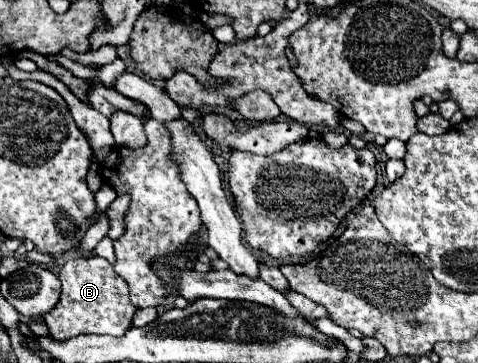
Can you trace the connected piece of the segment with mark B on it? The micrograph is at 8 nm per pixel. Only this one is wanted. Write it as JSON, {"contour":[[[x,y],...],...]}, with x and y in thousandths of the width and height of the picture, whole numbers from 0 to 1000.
{"contour":[[[197,705],[197,711],[151,711],[142,716],[130,744],[126,744],[126,771],[130,771],[130,815],[121,837],[88,865],[88,882],[96,887],[105,926],[117,937],[140,937],[163,920],[199,920],[230,926],[259,926],[259,915],[276,898],[276,871],[285,860],[285,843],[272,832],[268,815],[268,782],[238,749],[234,727],[222,711]]]}

